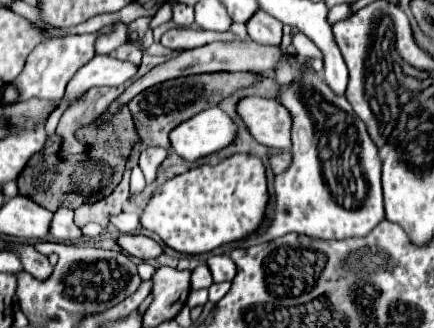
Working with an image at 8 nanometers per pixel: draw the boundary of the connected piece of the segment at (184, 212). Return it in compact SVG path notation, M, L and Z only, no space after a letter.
M234 155L216 167L200 165L164 183L142 215L142 227L156 233L168 247L188 255L214 251L256 233L268 207L266 165L254 155Z

